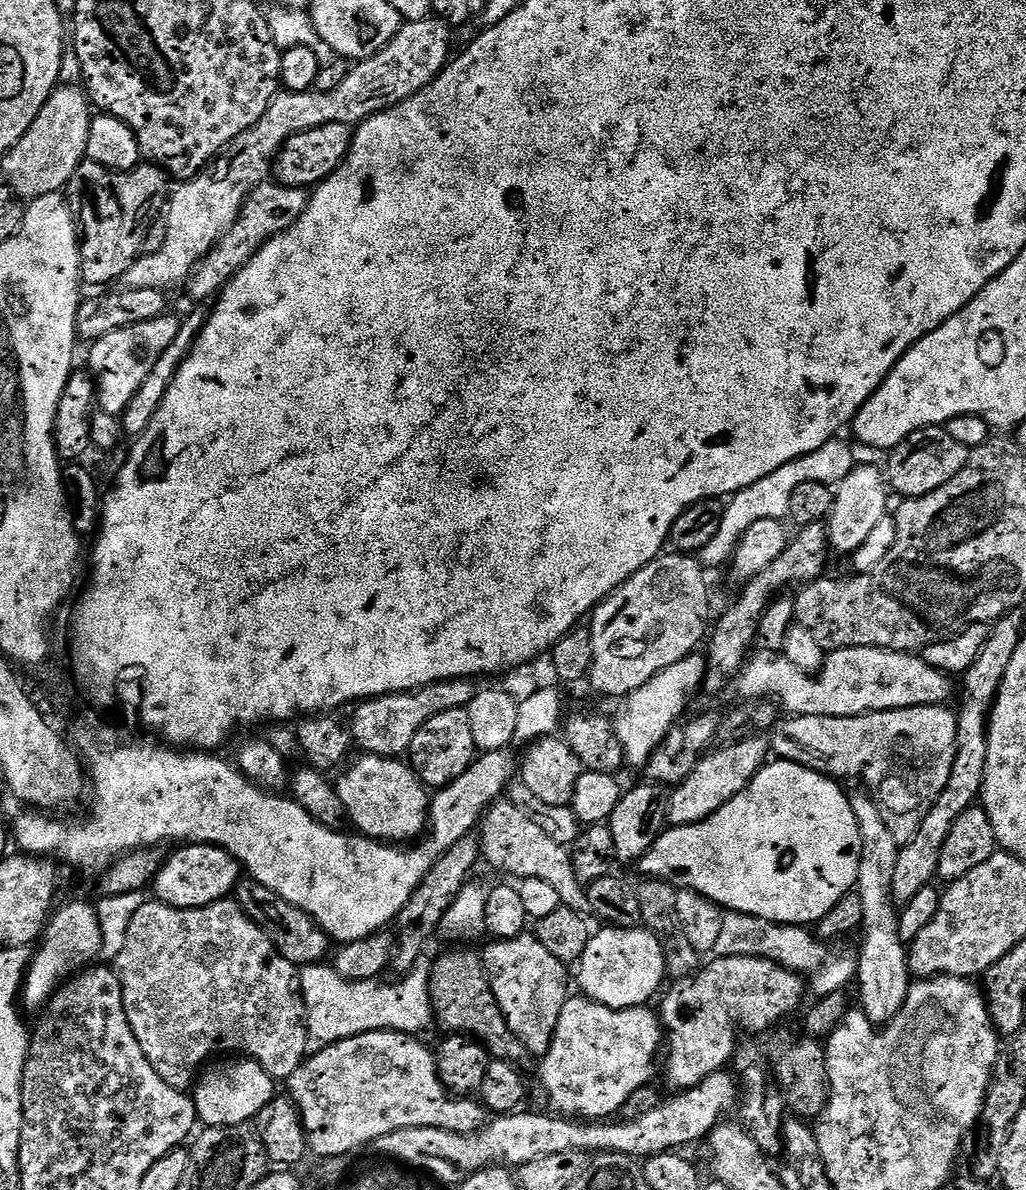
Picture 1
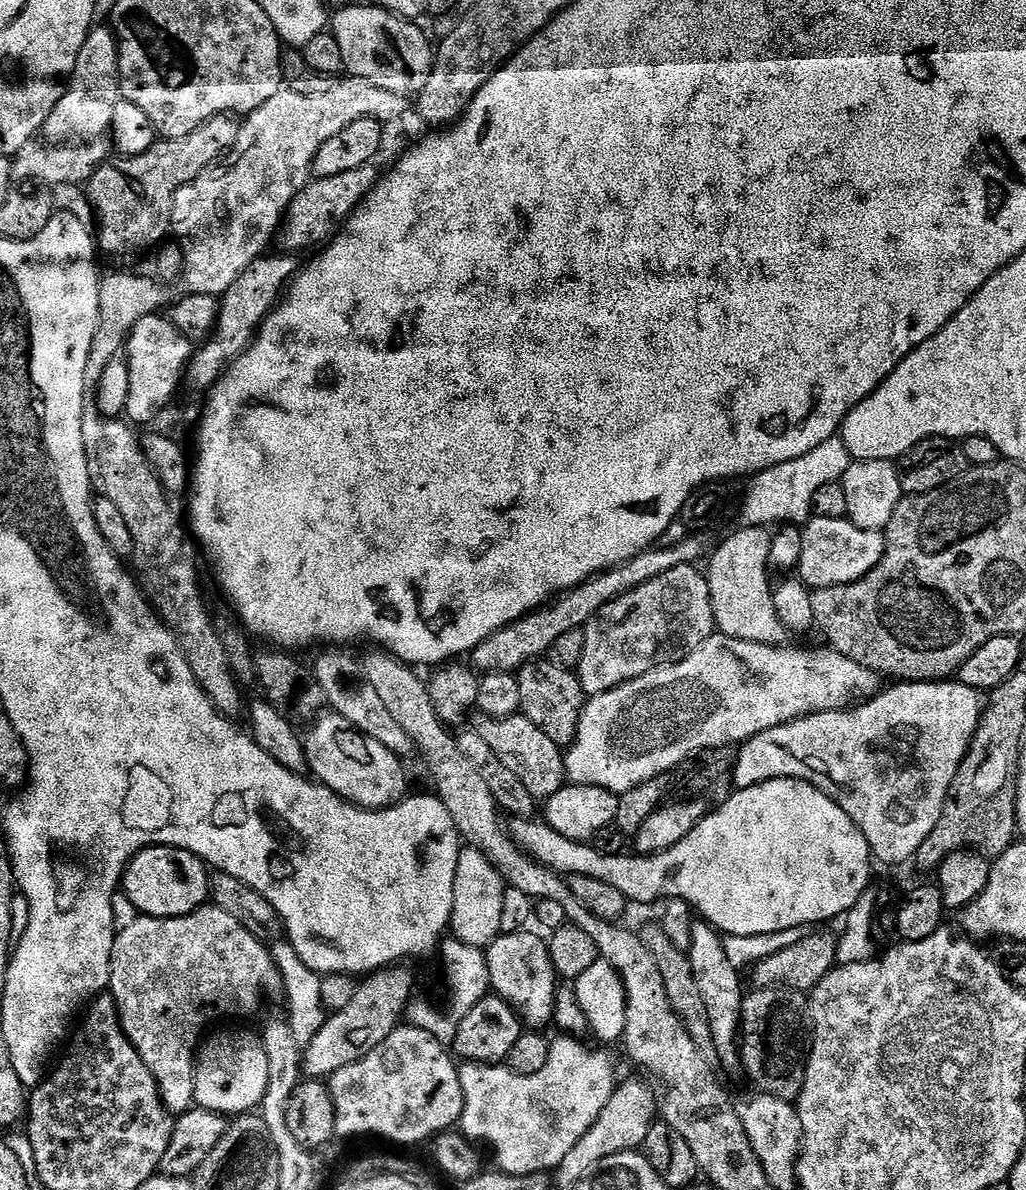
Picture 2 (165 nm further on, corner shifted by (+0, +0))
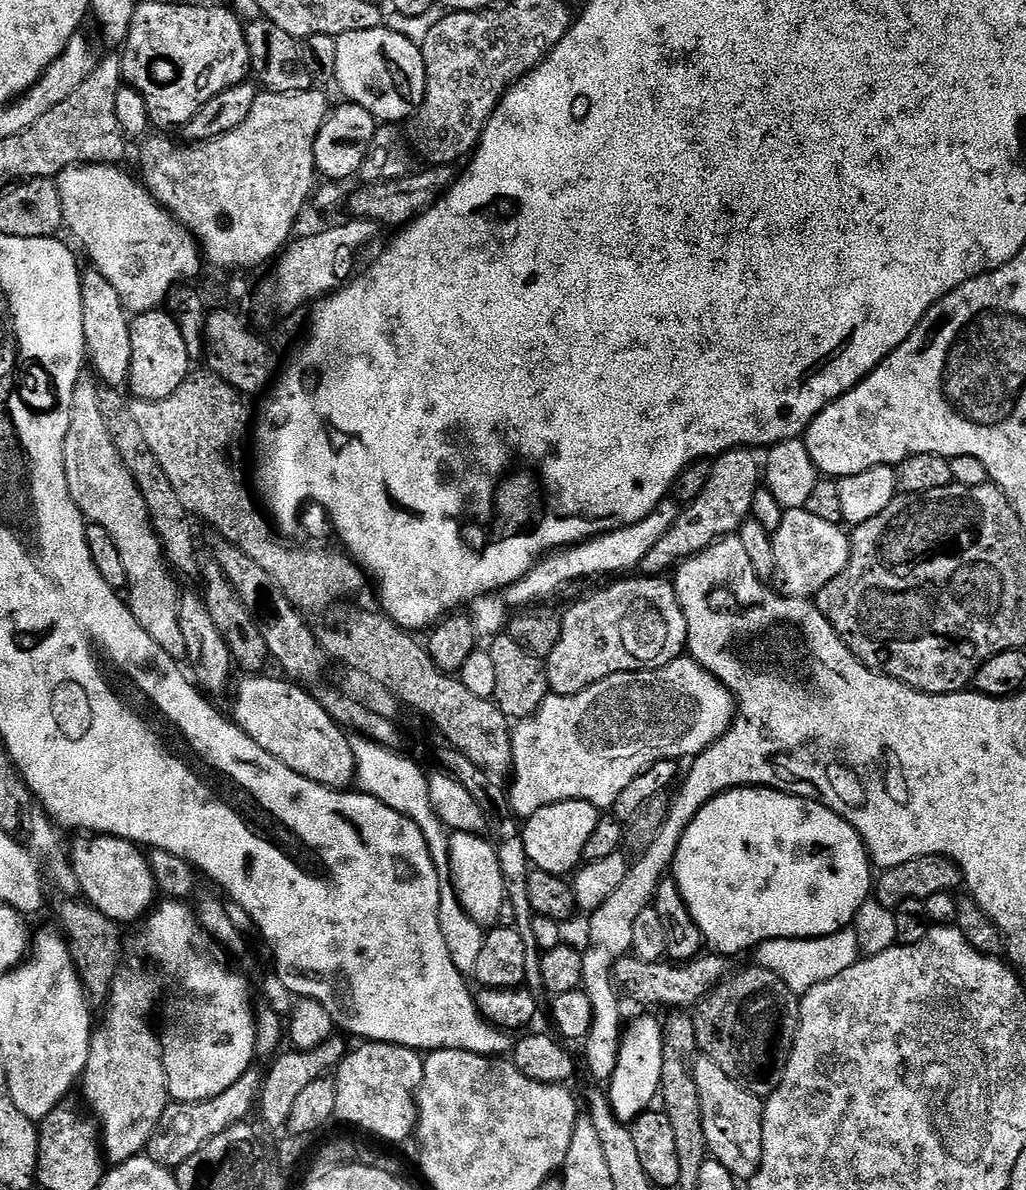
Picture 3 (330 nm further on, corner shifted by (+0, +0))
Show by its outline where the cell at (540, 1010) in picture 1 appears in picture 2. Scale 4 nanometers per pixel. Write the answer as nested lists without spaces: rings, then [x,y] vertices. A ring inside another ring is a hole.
[[[532,930],[522,932],[506,932],[496,937],[486,949],[488,969],[490,970],[491,991],[500,996],[529,1029],[544,1030],[544,1027],[553,1023],[555,1014],[555,998],[558,989],[558,975],[552,965],[549,941],[543,936],[535,936]]]

